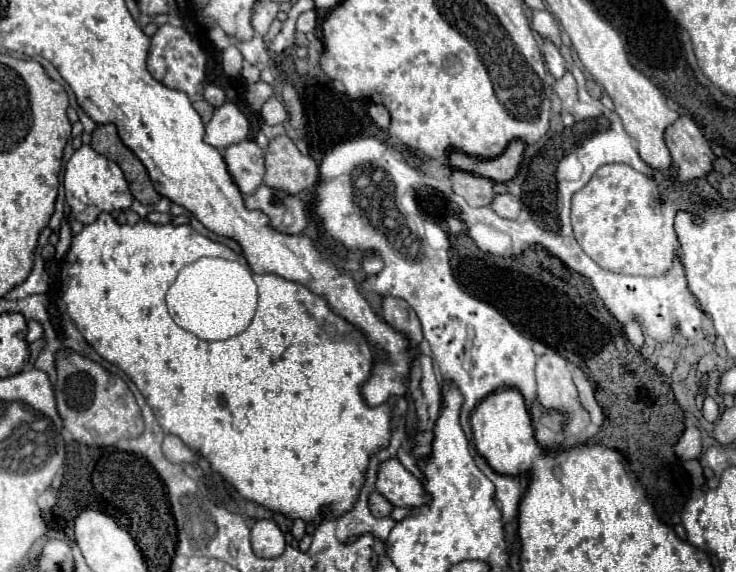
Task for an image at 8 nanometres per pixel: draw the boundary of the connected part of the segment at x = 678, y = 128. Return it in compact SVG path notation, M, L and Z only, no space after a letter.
M679 116L671 126L667 126L665 142L671 158L679 166L679 182L701 178L713 168L715 154L691 116Z

